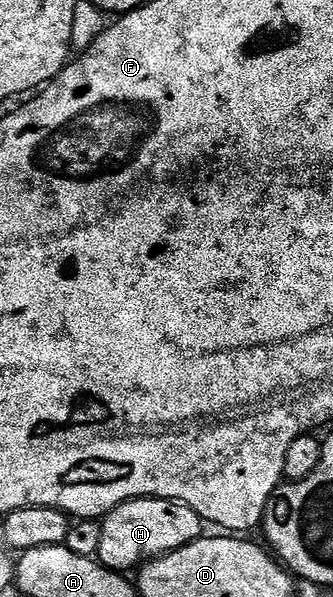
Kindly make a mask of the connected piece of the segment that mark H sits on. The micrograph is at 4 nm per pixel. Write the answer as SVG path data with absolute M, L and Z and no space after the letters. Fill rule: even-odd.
M131 499L118 505L104 516L101 527L101 545L98 562L111 571L128 570L182 549L205 534L206 524L194 509L174 499Z

